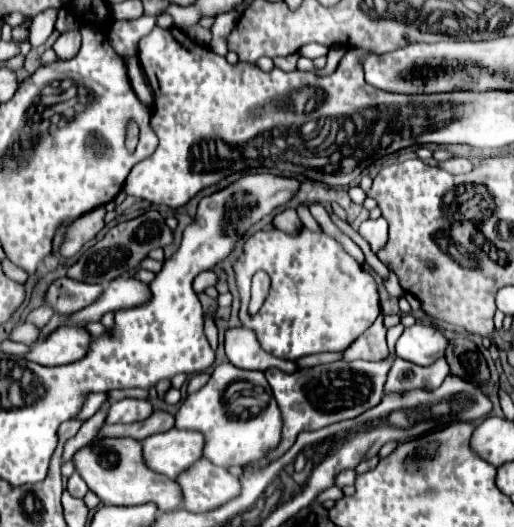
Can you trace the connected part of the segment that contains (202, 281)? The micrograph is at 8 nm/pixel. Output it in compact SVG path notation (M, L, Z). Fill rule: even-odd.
M200 272L198 276L196 276L196 280L194 280L194 292L196 294L200 294L204 292L204 288L208 288L208 286L214 286L216 284L216 274L214 272Z

